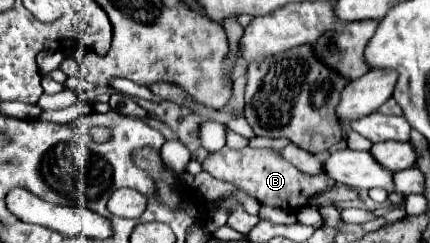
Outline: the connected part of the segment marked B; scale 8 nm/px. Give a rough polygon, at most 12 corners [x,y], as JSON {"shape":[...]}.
{"shape":[[228,146],[202,170],[296,214],[326,174],[302,174],[272,148]]}

